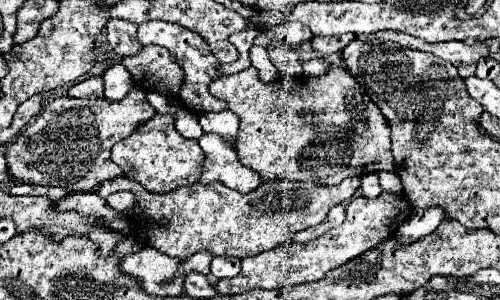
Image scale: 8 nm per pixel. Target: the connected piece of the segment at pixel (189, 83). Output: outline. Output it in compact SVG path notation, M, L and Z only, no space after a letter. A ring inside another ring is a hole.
M148 21L148 23L142 23L138 27L138 41L142 45L160 45L160 47L168 49L174 55L176 63L184 71L184 87L180 89L178 99L182 101L184 107L188 107L194 113L208 113L208 111L224 111L226 109L226 103L222 103L220 99L214 99L210 95L208 85L214 79L218 79L220 75L232 75L232 73L238 73L240 69L250 67L250 57L248 57L250 47L254 45L254 37L258 37L262 33L266 33L266 31L260 31L256 27L246 27L244 31L230 35L229 40L240 49L240 59L234 61L232 65L218 63L216 57L212 55L210 47L208 47L208 43L202 41L202 37L198 33L192 33L192 29L184 29L182 25L176 25L176 23L166 23L166 21Z

